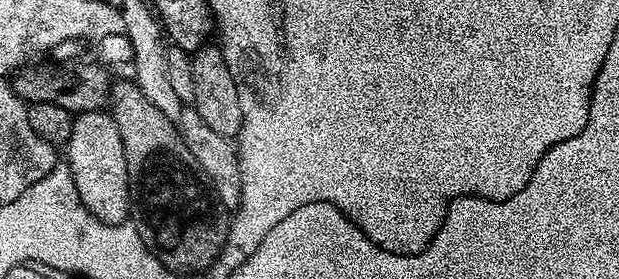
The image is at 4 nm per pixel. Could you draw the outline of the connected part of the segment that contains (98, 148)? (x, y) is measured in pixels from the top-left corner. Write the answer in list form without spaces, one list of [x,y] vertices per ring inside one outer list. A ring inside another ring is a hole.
[[[100,110],[77,115],[64,153],[65,165],[72,172],[72,180],[76,180],[76,192],[84,208],[94,212],[105,226],[123,225],[130,218],[130,177],[113,117]]]

